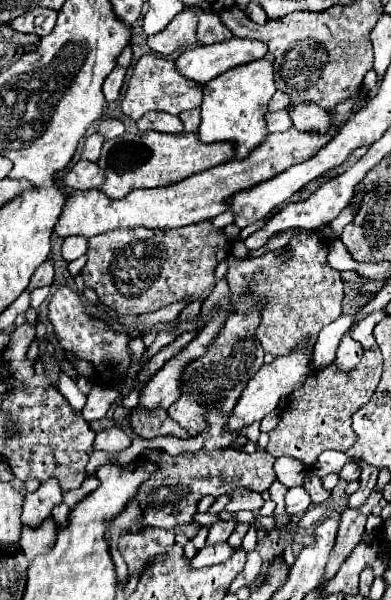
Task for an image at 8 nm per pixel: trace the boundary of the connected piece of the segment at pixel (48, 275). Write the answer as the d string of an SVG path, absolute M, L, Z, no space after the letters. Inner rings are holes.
M44 261L36 273L32 275L32 281L28 285L28 291L36 289L36 287L44 287L44 285L52 285L54 281L54 263L52 261Z

